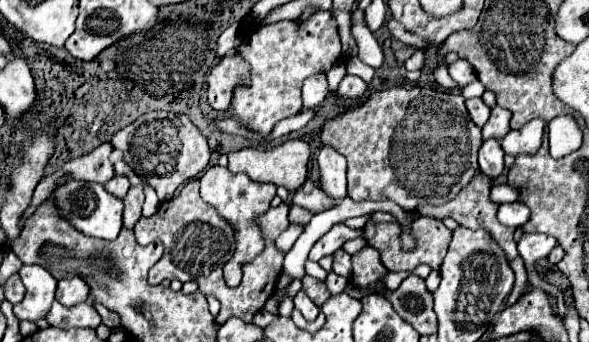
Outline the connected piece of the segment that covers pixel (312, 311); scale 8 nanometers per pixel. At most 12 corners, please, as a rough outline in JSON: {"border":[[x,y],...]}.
{"border":[[302,290],[294,296],[296,310],[308,322],[320,314],[318,308]]}

